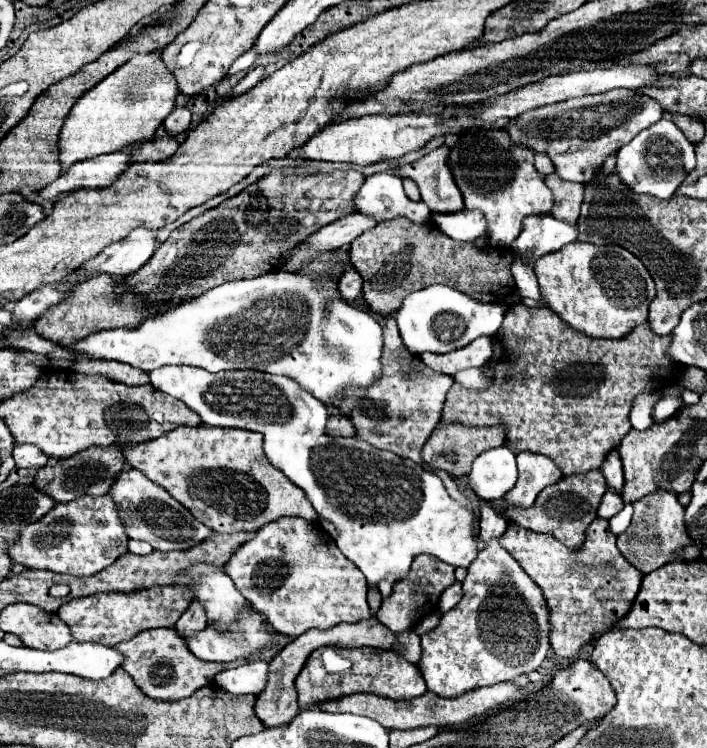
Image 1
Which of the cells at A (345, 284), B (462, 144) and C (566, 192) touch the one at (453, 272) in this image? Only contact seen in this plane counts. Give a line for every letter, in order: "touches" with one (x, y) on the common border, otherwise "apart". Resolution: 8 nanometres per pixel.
A: touches (361, 278)
B: touches (498, 248)
C: apart

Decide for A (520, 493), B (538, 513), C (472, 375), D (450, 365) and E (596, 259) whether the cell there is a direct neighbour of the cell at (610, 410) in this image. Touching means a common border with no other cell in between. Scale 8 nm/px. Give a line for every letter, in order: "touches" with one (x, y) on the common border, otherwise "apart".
A: touches (545, 456)
B: touches (583, 472)
C: touches (476, 390)
D: touches (491, 355)
E: touches (586, 334)

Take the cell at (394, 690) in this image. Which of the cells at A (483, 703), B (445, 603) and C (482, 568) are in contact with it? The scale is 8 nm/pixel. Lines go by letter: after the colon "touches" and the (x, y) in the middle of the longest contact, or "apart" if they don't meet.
A: touches (375, 694)
B: apart
C: touches (422, 677)

